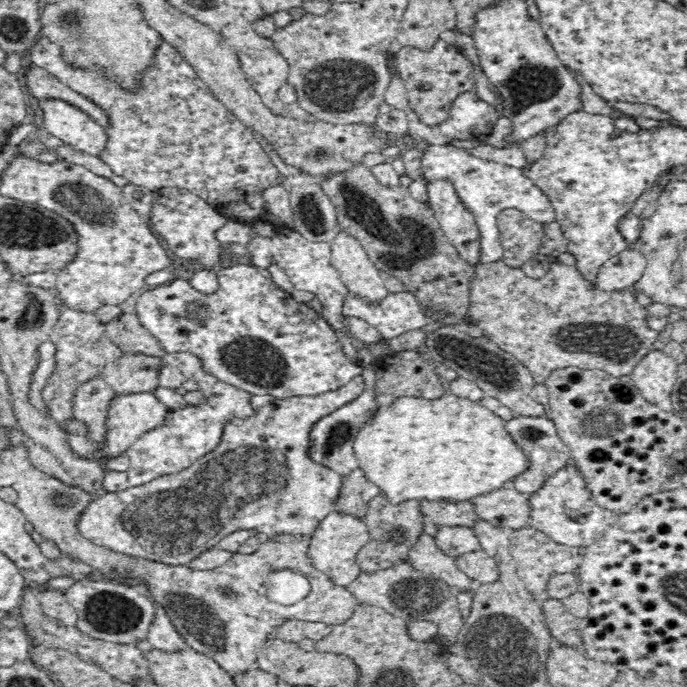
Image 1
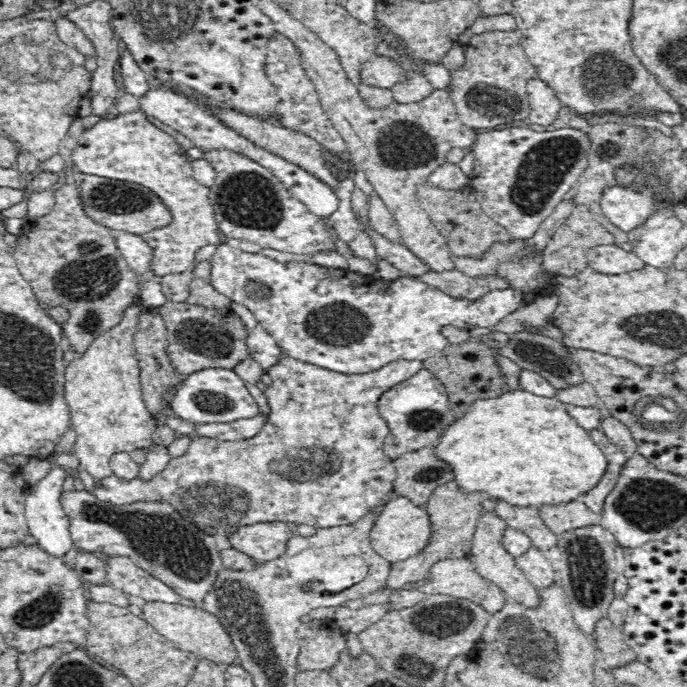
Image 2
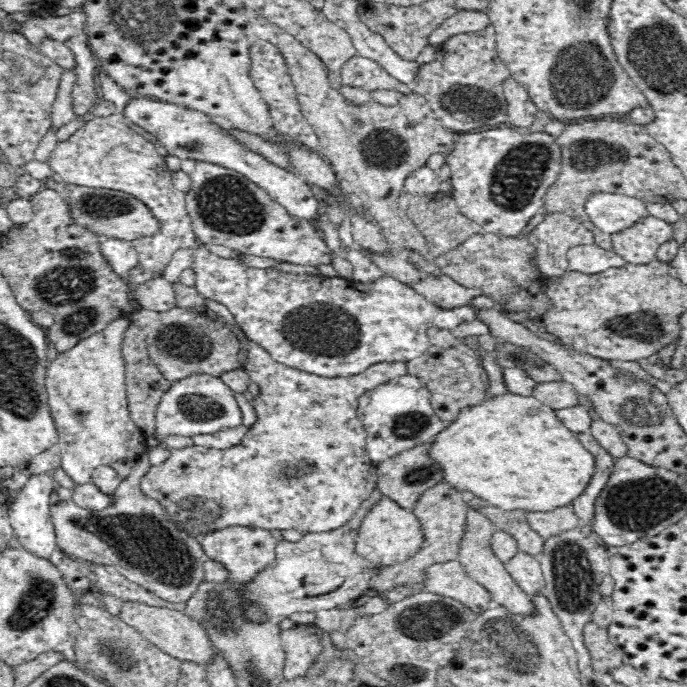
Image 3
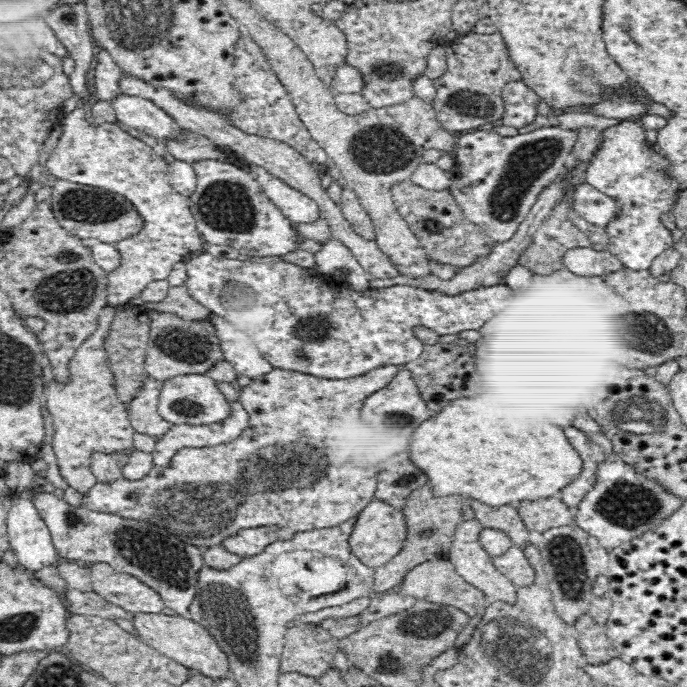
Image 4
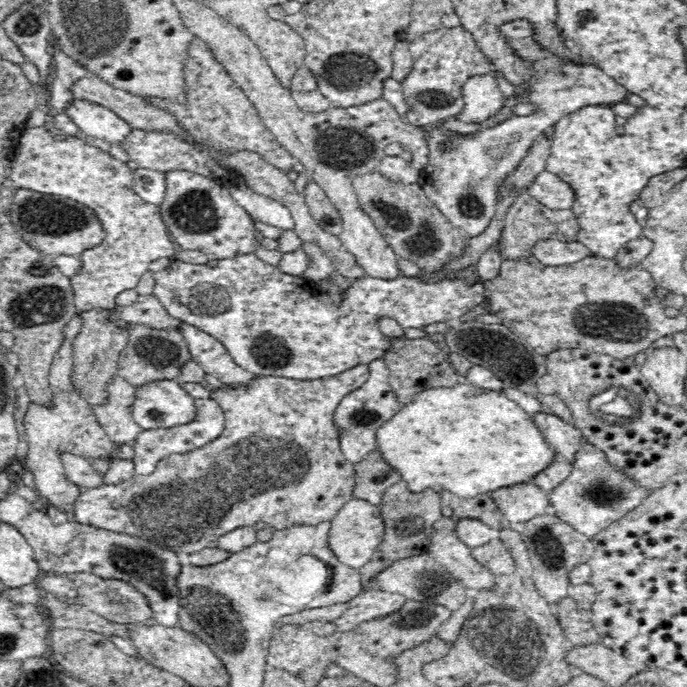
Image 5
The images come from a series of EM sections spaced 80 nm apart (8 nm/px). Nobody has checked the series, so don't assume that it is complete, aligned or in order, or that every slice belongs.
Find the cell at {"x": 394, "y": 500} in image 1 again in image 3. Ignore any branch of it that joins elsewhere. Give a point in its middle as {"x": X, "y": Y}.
{"x": 511, "y": 451}

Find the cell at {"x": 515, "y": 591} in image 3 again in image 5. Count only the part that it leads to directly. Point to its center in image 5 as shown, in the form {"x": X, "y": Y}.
{"x": 453, "y": 556}

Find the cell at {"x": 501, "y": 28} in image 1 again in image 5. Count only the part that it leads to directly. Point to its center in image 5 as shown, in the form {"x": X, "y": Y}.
{"x": 463, "y": 183}

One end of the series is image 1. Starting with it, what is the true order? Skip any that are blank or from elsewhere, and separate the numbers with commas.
1, 5, 4, 2, 3

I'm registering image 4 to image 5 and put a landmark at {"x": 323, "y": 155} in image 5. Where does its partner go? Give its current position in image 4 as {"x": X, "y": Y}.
{"x": 358, "y": 156}

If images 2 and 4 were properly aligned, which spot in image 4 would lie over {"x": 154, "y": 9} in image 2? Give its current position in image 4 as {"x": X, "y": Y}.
{"x": 130, "y": 16}

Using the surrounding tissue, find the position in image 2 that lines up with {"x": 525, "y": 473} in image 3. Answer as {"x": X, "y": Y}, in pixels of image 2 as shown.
{"x": 543, "y": 472}

